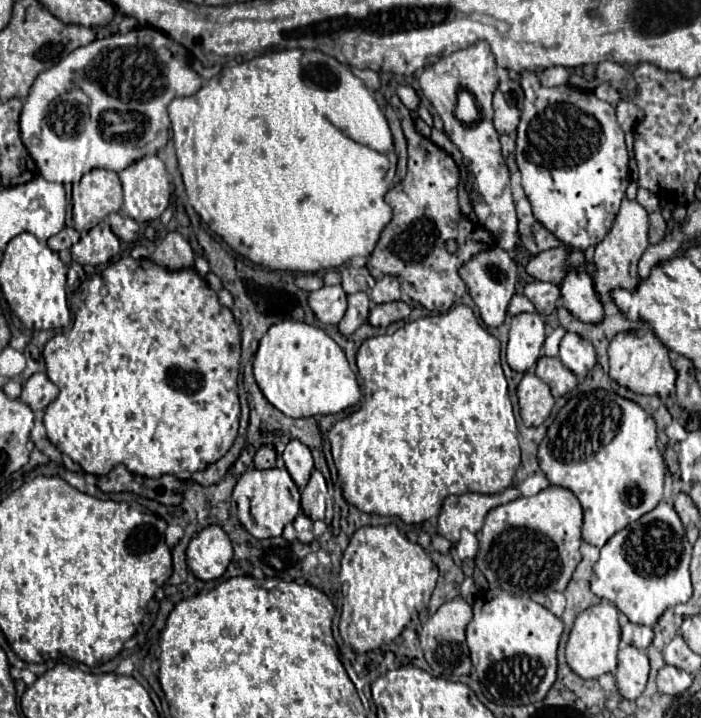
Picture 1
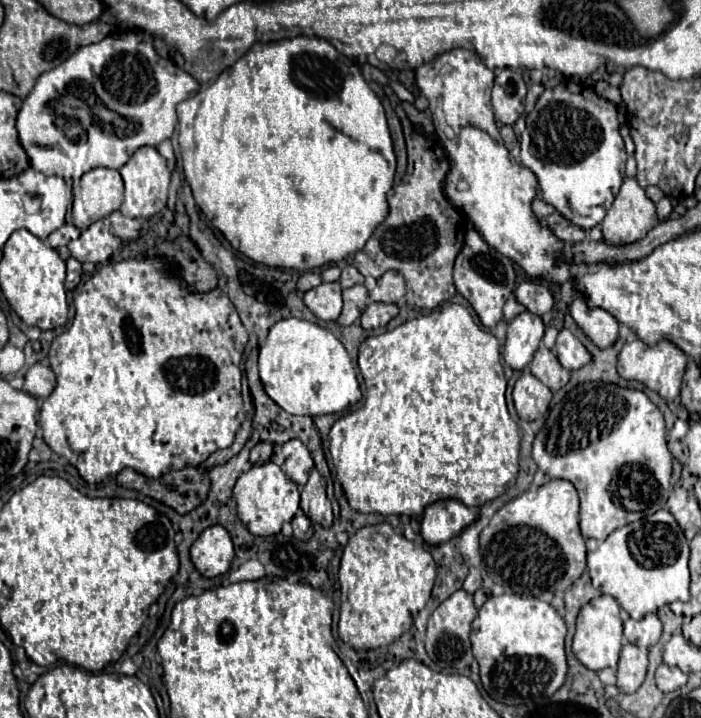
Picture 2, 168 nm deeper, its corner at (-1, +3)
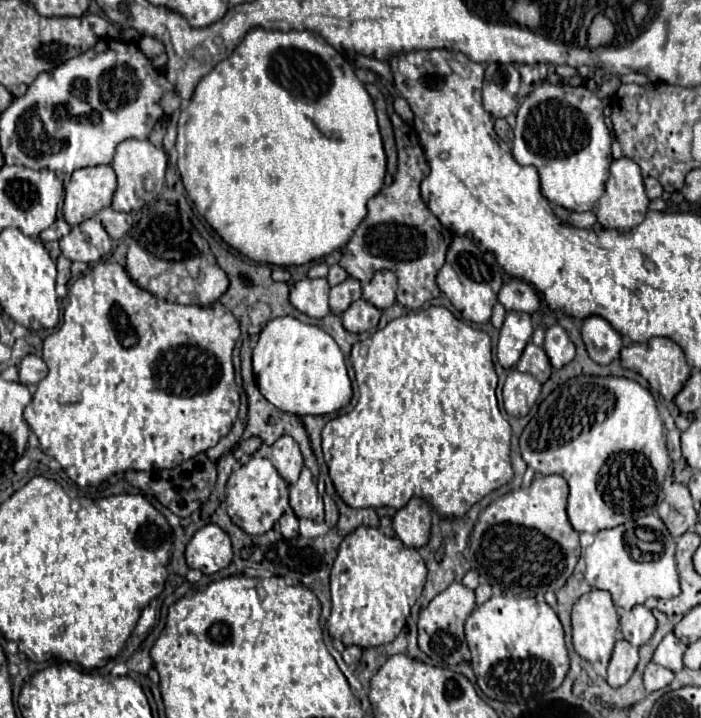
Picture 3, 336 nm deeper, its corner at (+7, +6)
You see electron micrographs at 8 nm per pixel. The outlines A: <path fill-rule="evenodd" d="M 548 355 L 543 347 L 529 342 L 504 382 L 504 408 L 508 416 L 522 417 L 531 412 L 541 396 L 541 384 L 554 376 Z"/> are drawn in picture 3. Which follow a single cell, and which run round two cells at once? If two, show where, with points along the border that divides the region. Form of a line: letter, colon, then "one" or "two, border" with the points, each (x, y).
A: two, border (514, 369), (531, 373), (541, 383)

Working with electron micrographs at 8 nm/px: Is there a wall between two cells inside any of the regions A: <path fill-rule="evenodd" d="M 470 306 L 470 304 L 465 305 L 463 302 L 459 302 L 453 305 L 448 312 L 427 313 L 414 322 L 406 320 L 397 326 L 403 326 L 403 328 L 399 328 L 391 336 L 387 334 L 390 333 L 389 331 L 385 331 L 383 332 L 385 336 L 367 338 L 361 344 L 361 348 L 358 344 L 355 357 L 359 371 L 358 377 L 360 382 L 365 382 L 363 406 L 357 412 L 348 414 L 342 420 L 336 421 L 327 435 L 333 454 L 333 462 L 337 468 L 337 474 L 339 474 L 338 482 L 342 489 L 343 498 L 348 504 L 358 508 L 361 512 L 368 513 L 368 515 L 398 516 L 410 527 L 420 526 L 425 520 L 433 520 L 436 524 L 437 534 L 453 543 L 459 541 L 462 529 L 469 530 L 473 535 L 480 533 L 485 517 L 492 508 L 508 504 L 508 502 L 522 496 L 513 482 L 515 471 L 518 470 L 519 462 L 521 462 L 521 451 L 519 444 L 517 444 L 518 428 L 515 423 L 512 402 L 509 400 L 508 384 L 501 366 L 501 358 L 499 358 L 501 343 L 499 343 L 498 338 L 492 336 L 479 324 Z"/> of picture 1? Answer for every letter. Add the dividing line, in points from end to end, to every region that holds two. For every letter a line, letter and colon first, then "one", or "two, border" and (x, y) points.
A: two, border (513, 485), (503, 491), (491, 494), (473, 492), (450, 494), (442, 502), (435, 520)

